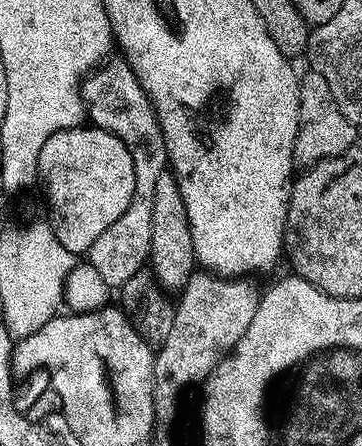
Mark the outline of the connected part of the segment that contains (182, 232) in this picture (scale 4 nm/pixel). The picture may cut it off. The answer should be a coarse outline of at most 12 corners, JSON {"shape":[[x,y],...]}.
{"shape":[[172,170],[155,184],[148,266],[180,292],[195,256]]}

